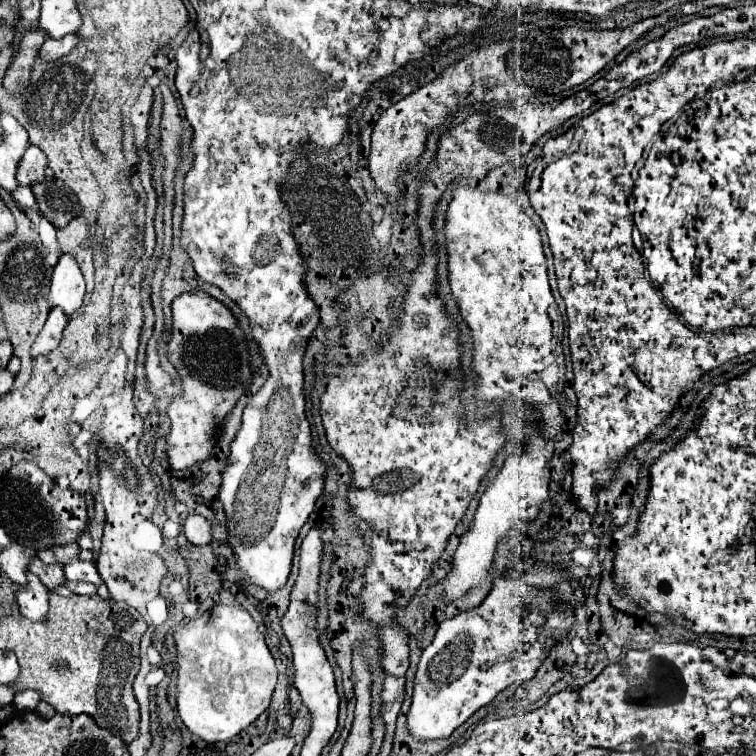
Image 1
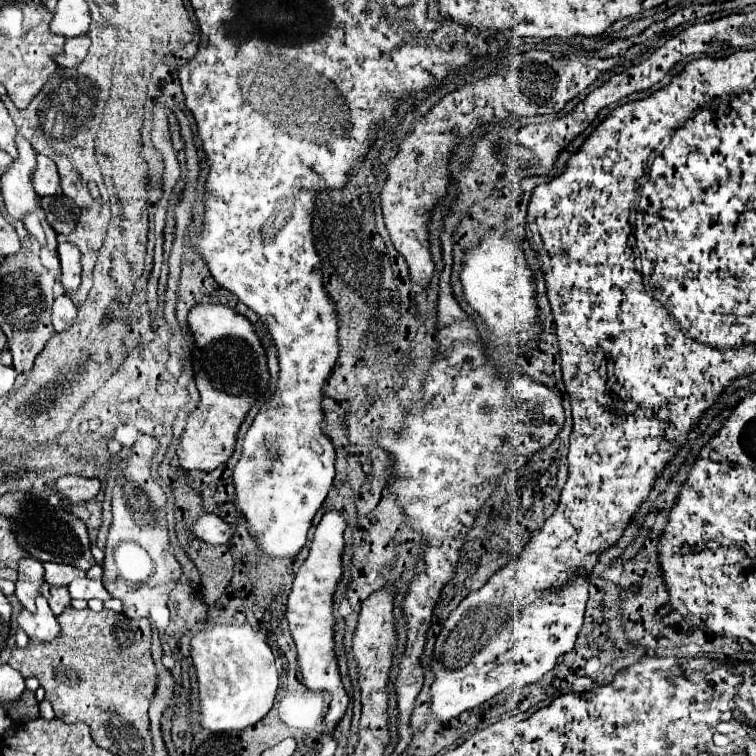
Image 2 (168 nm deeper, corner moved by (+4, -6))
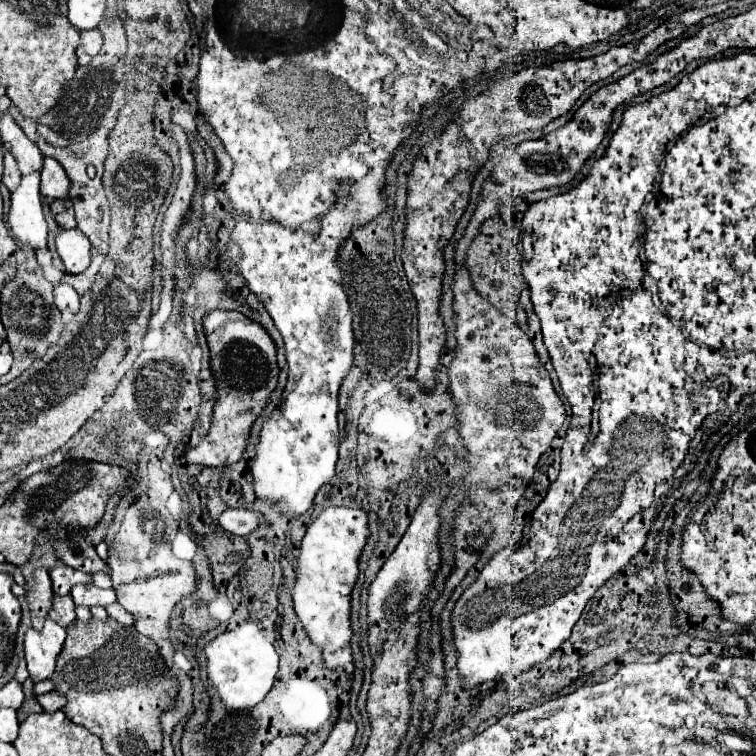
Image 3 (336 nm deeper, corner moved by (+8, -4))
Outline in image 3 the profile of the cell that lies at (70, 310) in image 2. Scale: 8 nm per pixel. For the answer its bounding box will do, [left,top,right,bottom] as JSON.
[53,284,79,316]

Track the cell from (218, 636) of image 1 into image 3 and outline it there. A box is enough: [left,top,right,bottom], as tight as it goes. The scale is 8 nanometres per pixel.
[203,622,279,710]

